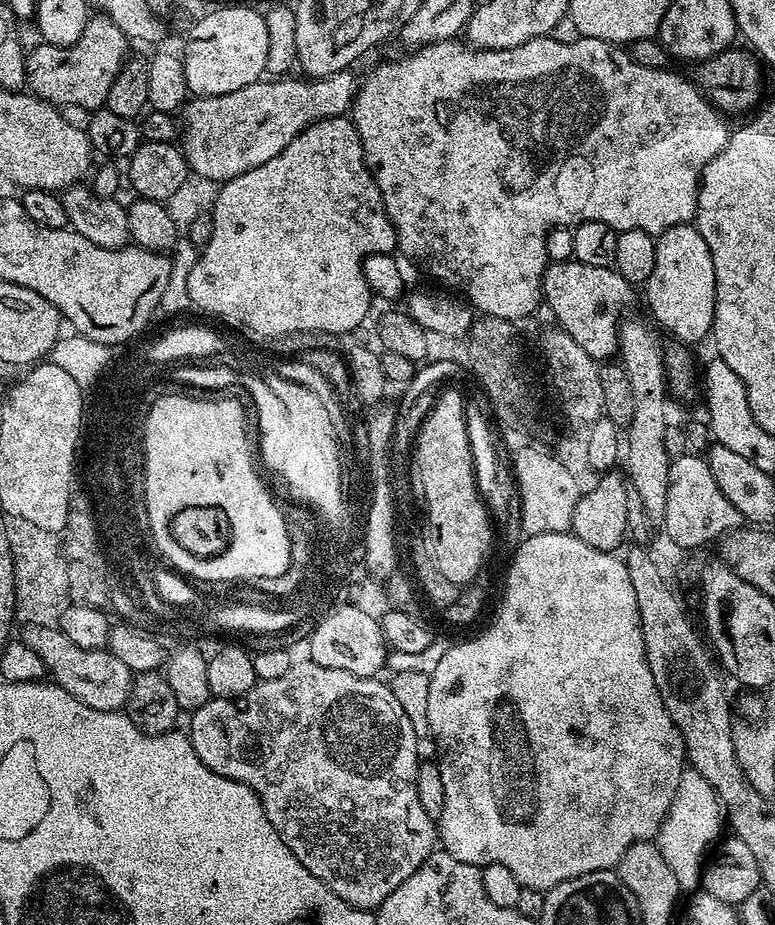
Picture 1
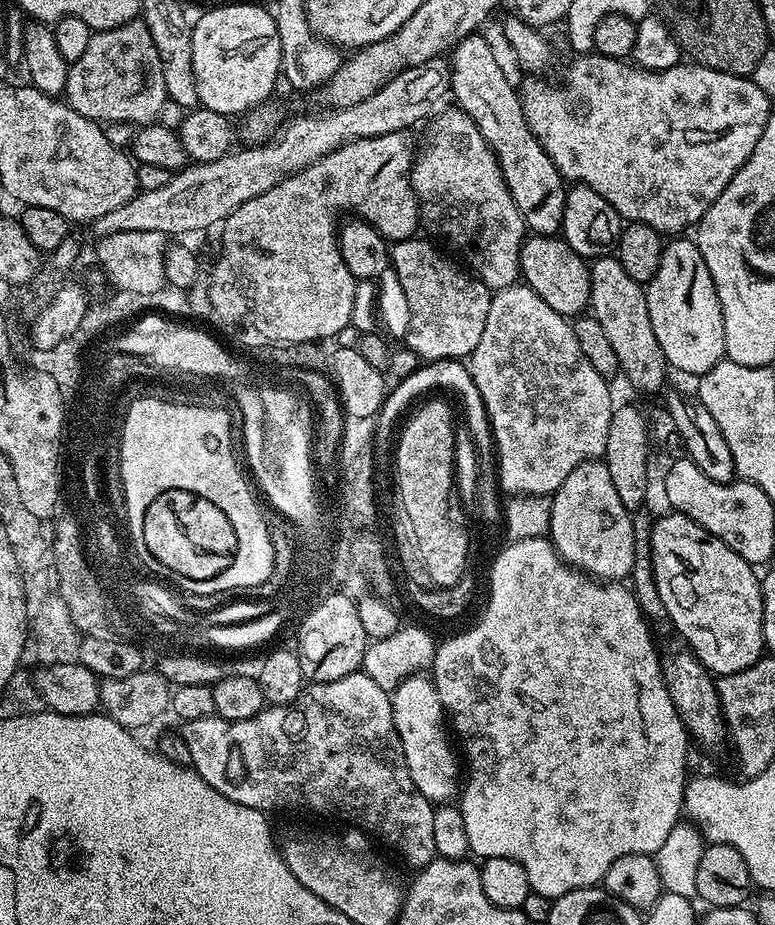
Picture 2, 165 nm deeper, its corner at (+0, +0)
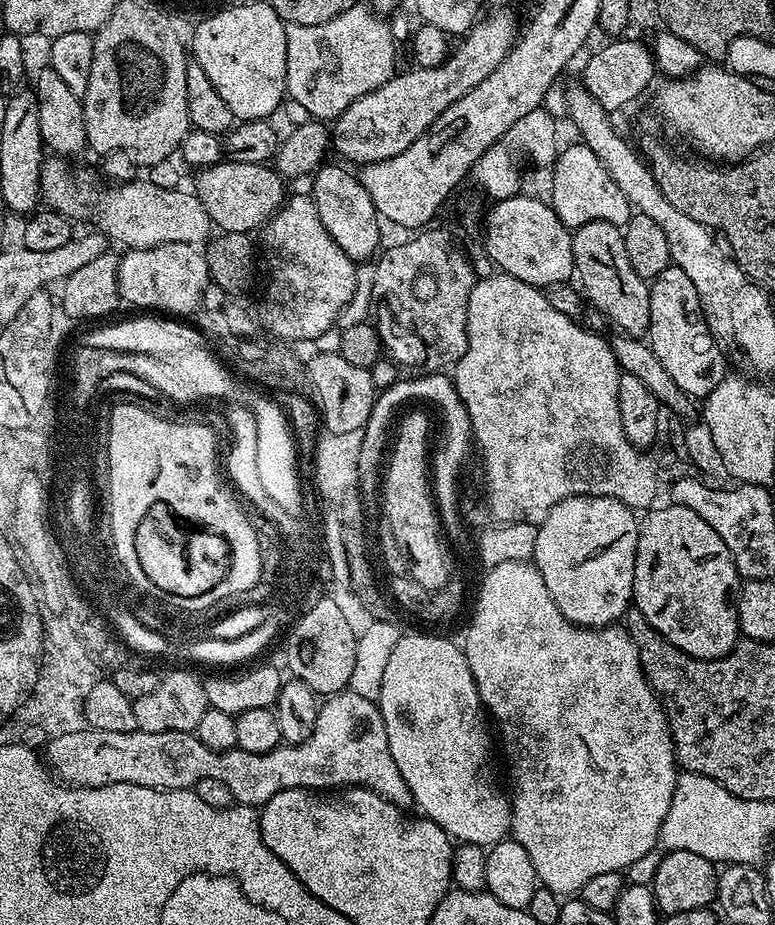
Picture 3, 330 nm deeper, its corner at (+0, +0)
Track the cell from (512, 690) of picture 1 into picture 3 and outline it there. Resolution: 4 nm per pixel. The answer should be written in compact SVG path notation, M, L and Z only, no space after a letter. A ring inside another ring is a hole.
M519 560L518 562L502 562L498 566L488 568L486 574L488 574L488 577L486 577L480 584L480 597L476 600L476 613L472 616L472 625L469 626L468 633L465 634L464 640L462 639L464 657L470 666L470 674L474 676L474 682L478 686L481 705L483 705L486 709L487 715L491 717L493 721L496 719L497 722L500 723L500 736L498 732L498 740L499 743L500 740L504 743L504 756L508 759L508 776L512 779L512 792L510 788L510 803L512 805L512 826L510 829L511 839L517 840L517 842L526 849L526 854L530 854L530 862L534 862L537 881L539 881L543 887L550 889L551 892L555 892L557 896L568 898L573 894L579 893L580 888L586 886L586 882L590 882L590 878L594 878L594 874L624 872L631 864L638 862L638 858L650 854L657 847L660 839L660 827L666 818L666 810L670 810L670 798L674 798L674 790L676 789L678 765L676 763L674 742L672 741L672 735L668 729L664 708L660 704L660 699L656 696L656 691L648 685L648 680L644 676L642 666L638 662L638 646L634 646L634 642L630 638L627 628L623 626L581 628L577 625L571 624L571 622L569 622L562 614L562 610L558 610L554 598L550 598L550 590L546 590L546 582L542 582L542 574L537 570L535 564L527 560Z

